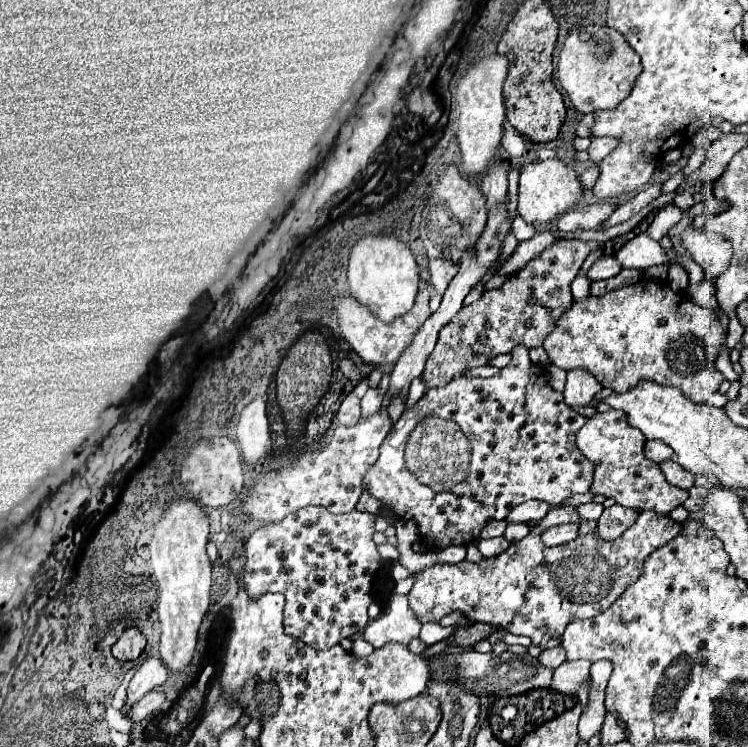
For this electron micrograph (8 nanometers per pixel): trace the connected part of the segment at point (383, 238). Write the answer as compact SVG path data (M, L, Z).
M366 235L352 247L348 283L352 297L356 297L360 305L368 307L370 313L384 323L392 323L396 317L412 309L420 287L420 275L410 249L402 241L392 235Z

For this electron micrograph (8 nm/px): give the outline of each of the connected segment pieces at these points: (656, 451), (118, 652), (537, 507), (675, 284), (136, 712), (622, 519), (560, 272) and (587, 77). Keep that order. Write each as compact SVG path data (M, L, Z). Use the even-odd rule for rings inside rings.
M646 441L646 447L644 447L644 453L648 459L652 459L654 463L664 463L668 459L674 457L672 449L668 445L664 445L662 441Z
M128 629L126 635L122 635L112 647L112 655L118 661L136 661L144 651L144 645L146 645L146 639L142 637L142 633L138 629Z
M528 501L528 503L522 503L518 505L516 509L512 509L506 517L508 523L534 523L534 521L540 521L548 509L551 509L553 506L548 505L548 503L540 503L540 501Z
M678 263L670 265L667 281L673 291L684 291L689 285L688 273Z
M152 689L146 697L142 697L136 703L136 707L132 707L132 711L126 717L130 717L134 723L138 723L138 721L146 719L152 711L162 711L166 707L166 703L168 703L166 693L162 689Z
M612 505L604 509L600 519L596 521L596 535L604 541L612 541L620 537L636 521L638 513L640 513L638 509L630 509L622 505Z
M562 239L560 243L556 243L554 247L548 247L540 257L532 259L524 269L516 271L514 275L508 277L508 281L492 291L486 291L478 301L464 305L440 331L438 341L434 351L430 353L424 373L420 375L420 379L426 383L426 389L440 387L444 383L448 383L454 377L464 375L468 369L486 365L490 359L494 359L500 353L512 353L512 349L516 345L526 345L528 349L532 347L540 347L544 343L544 339L548 337L550 331L556 329L558 319L564 315L566 309L572 307L574 299L570 293L570 283L576 279L584 259L596 251L600 247L600 243L596 241L578 241L578 239Z
M590 25L572 33L560 51L560 85L570 95L572 105L580 113L594 113L598 107L614 109L632 91L638 73L642 71L640 55L632 51L628 41L604 25Z

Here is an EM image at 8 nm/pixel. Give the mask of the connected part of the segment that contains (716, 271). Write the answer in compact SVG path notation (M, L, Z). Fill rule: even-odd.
M688 227L682 233L682 245L702 265L706 277L710 279L716 279L730 265L732 247L722 235L714 235L706 229Z

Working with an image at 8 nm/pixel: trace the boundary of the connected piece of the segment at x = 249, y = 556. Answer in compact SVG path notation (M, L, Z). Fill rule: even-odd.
M310 505L280 523L260 527L246 541L242 579L248 597L282 593L286 597L284 631L296 639L306 635L306 643L314 649L330 649L346 637L360 635L368 625L372 575L382 561L372 541L374 517L356 509L332 515L320 505Z

